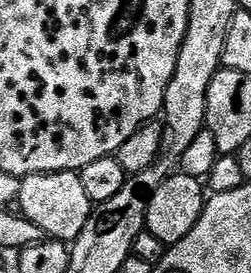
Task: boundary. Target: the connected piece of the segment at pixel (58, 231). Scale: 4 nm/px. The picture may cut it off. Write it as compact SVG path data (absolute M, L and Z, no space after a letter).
M50 171L46 175L25 176L20 185L16 207L24 218L42 230L43 236L67 245L73 244L80 233L84 233L84 225L88 225L92 210L82 176L76 171Z

